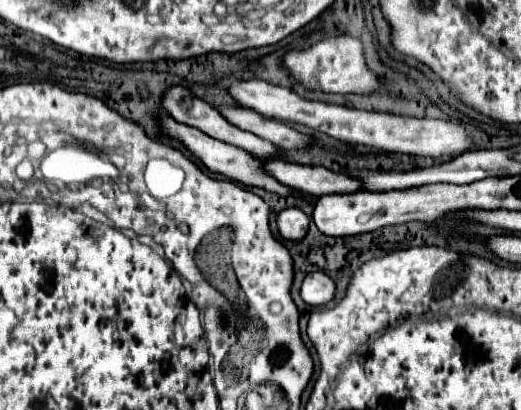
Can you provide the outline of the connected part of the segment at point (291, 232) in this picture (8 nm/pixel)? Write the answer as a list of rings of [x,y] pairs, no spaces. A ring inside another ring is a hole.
[[[296,207],[284,209],[278,215],[278,229],[284,239],[290,239],[290,241],[304,239],[304,235],[308,233],[308,225],[310,225],[308,215]]]

